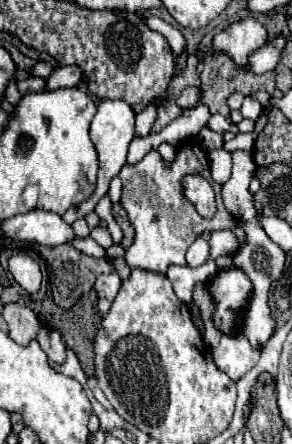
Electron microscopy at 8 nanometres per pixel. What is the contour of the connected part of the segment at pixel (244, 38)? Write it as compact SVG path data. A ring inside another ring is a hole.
M245 17L231 23L225 31L217 33L213 39L213 47L225 51L239 69L245 69L245 61L249 61L249 53L261 49L265 41L269 41L269 37L261 21L253 17Z

